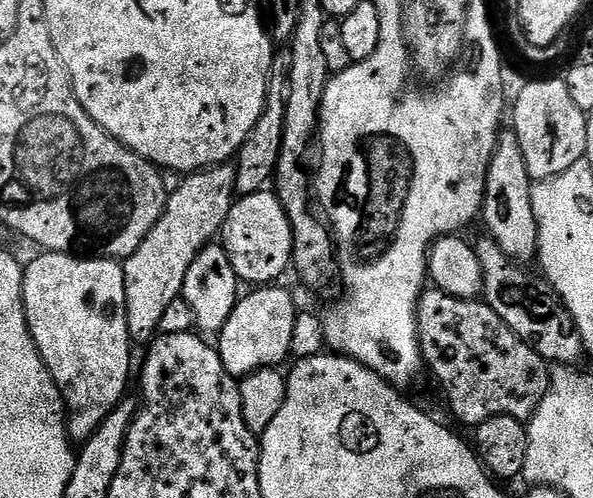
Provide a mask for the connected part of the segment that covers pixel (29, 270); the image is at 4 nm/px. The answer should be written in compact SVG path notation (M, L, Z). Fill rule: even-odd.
M40 252L37 253L37 258L33 260L32 263L27 263L24 266L24 315L28 321L28 327L30 328L30 336L34 340L34 344L38 348L38 352L42 356L42 360L46 364L46 368L50 372L50 376L54 376L57 386L60 388L60 395L64 397L64 408L66 411L66 425L68 428L68 437L73 443L83 444L87 438L94 436L94 432L98 428L98 424L102 424L102 420L106 420L106 416L110 416L110 412L114 412L114 408L118 405L123 398L129 393L128 381L134 378L134 372L132 376L132 349L134 349L134 343L130 332L128 331L128 321L126 320L126 284L124 283L124 267L119 261L113 260L111 258L94 258L91 256L77 256L71 252L65 252L62 254L53 254L51 252Z

